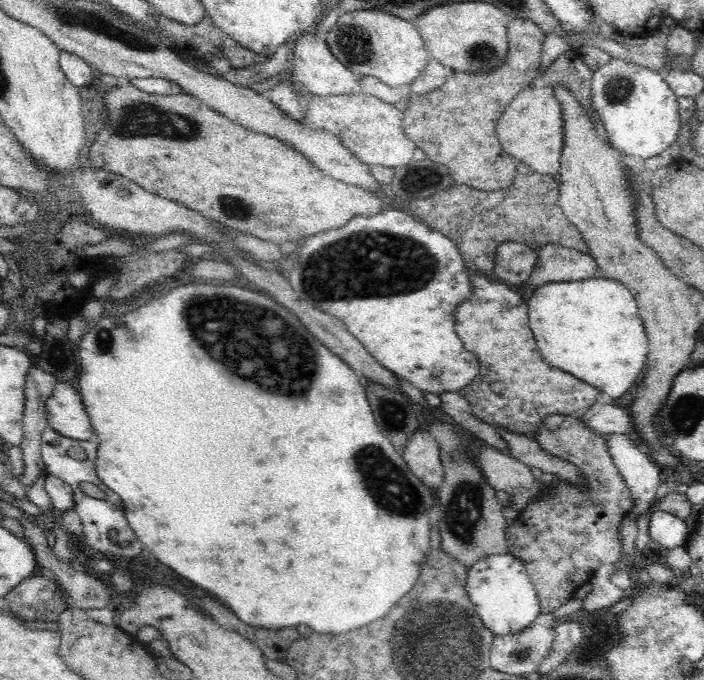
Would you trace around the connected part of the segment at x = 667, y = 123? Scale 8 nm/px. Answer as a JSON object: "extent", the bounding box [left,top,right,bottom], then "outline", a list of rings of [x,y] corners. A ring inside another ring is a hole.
{"extent":[591,58,680,158],"outline":[[[613,58],[593,72],[591,96],[591,111],[600,117],[612,147],[623,156],[652,158],[676,143],[680,129],[678,97],[660,72]]]}

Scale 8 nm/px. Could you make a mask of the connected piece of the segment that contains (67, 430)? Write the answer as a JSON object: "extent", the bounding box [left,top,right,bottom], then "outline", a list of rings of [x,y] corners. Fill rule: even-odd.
{"extent":[45,382,94,440],"outline":[[[58,382],[45,407],[49,426],[62,436],[74,440],[94,439],[82,395],[72,383]]]}

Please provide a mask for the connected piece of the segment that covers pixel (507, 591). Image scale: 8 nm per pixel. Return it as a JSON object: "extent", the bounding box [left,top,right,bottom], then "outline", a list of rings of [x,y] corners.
{"extent":[465,553,540,636],"outline":[[[512,553],[481,559],[469,569],[465,586],[469,600],[486,629],[495,636],[516,635],[535,624],[540,612],[536,588],[527,569]]]}

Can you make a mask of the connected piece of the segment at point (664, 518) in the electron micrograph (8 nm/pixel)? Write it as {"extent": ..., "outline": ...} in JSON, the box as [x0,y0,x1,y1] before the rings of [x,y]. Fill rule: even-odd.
{"extent":[648,511,688,548],"outline":[[[666,511],[651,512],[648,534],[651,543],[659,544],[662,548],[685,546],[688,527],[684,519],[680,519]]]}

